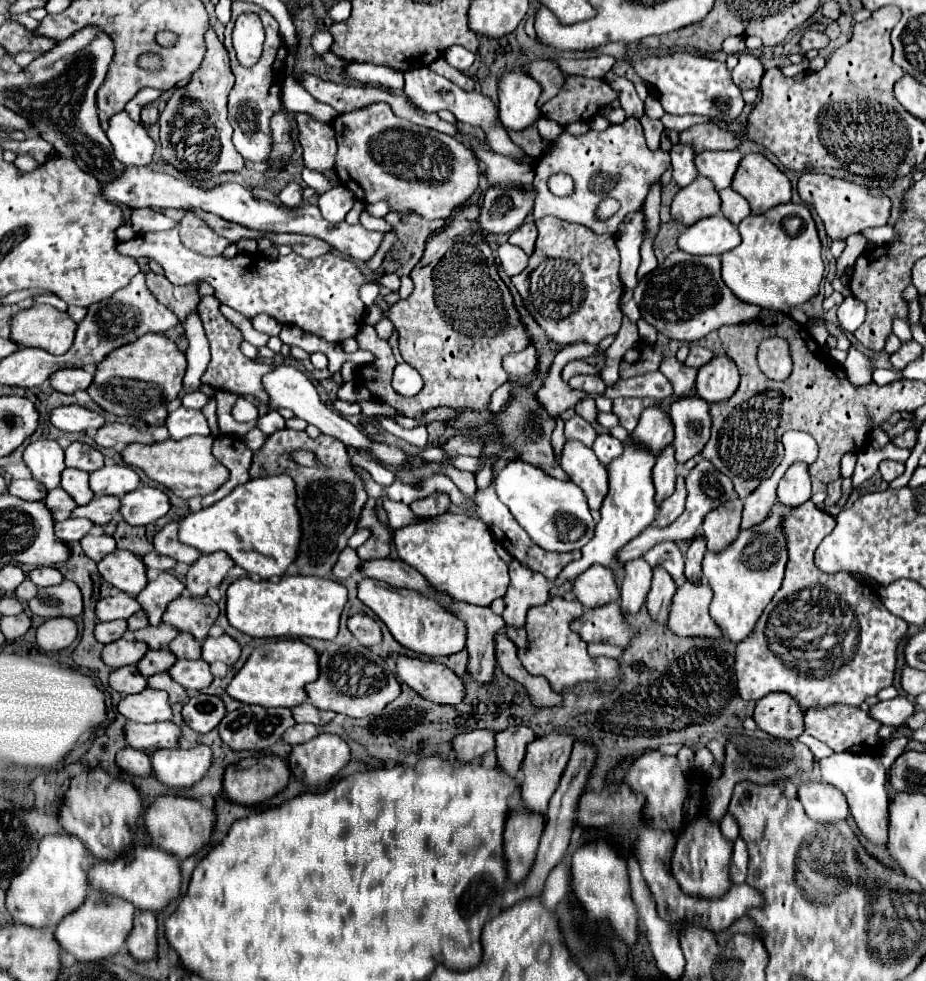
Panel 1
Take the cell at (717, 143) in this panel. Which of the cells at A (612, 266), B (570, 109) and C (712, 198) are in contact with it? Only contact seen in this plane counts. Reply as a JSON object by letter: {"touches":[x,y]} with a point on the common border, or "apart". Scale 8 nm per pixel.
{"A":"apart","B":"apart","C":"apart"}

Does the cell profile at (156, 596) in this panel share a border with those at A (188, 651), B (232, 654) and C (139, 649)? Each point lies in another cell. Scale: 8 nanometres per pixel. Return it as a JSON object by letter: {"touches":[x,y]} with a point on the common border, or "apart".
{"A":"apart","B":"apart","C":"apart"}

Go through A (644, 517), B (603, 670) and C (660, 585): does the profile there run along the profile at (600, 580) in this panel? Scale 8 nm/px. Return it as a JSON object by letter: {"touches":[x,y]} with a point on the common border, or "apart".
{"A":{"touches":[601,565]},"B":{"touches":[579,602]},"C":"apart"}

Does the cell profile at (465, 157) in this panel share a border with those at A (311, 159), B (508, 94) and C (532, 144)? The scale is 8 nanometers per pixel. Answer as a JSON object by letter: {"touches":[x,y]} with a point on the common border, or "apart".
{"A":{"touches":[336,143]},"B":"apart","C":"apart"}

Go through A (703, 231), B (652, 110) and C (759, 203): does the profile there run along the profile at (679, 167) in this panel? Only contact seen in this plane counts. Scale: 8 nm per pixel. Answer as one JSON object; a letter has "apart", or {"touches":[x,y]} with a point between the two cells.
{"A":"apart","B":"apart","C":"apart"}

